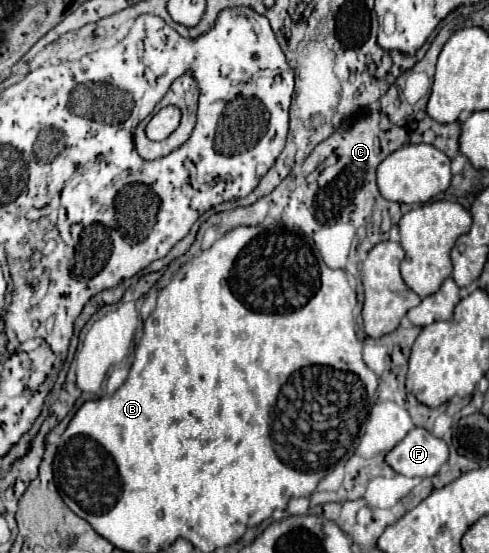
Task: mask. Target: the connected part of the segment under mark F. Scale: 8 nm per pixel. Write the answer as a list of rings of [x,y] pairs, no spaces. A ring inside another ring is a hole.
[[[423,428],[411,430],[389,454],[387,464],[409,478],[429,478],[447,462],[447,444]]]

